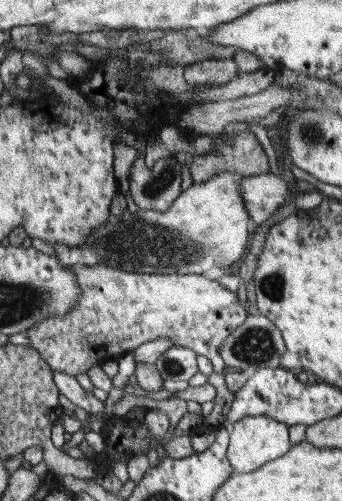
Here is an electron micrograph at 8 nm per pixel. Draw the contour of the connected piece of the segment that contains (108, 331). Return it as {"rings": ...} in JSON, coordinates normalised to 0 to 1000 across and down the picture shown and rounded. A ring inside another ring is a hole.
{"rings":[[[304,527],[205,529],[199,537],[222,549],[222,561],[234,569],[234,599],[216,607],[216,615],[199,627],[135,635],[76,665],[88,677],[88,691],[117,703],[117,711],[149,729],[152,737],[216,754],[225,747],[254,745],[269,729],[298,731],[310,715],[339,715],[363,709],[368,701],[392,701],[409,689],[462,673],[491,673],[503,677],[503,691],[550,693],[576,707],[602,711],[626,727],[623,739],[649,745],[661,727],[640,709],[643,685],[708,649],[728,627],[722,609],[702,605],[693,585],[655,573],[637,557],[602,555],[596,549],[409,547],[339,539]]]}

